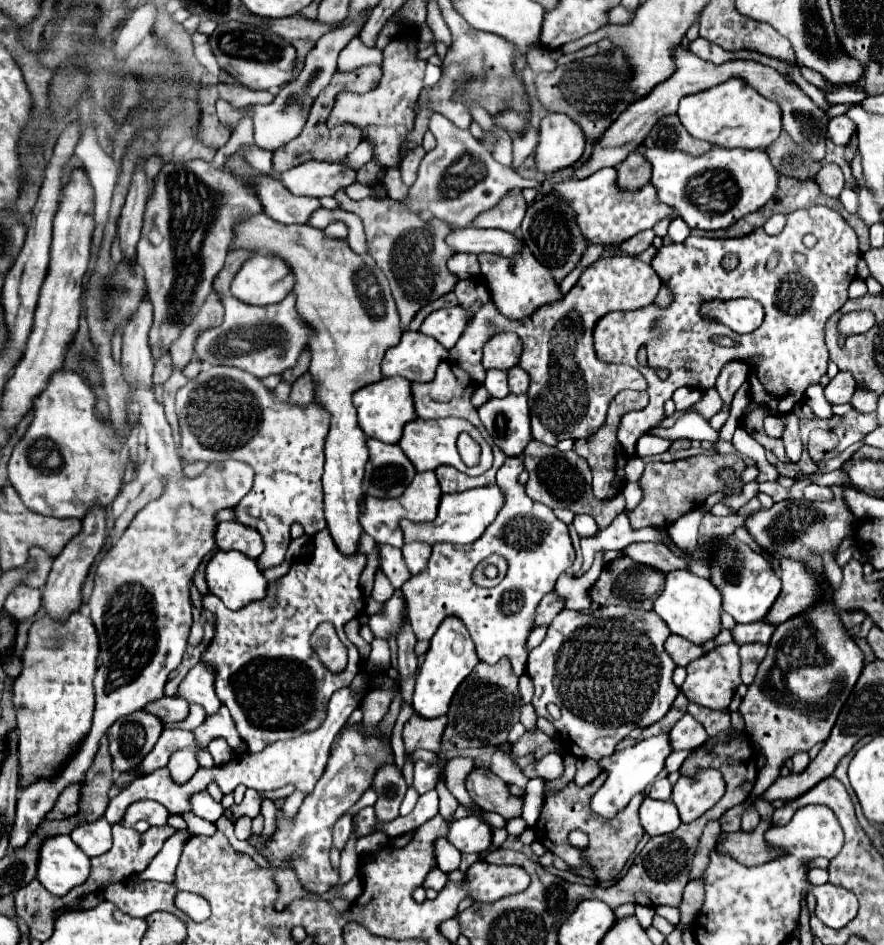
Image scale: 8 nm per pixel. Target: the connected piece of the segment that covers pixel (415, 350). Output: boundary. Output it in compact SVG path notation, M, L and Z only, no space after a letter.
M404 332L400 344L390 348L382 360L382 376L402 376L410 382L430 382L438 362L448 360L448 350L422 332Z

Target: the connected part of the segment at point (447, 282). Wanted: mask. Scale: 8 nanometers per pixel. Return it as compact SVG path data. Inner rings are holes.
M340 188L338 194L334 194L334 200L342 210L354 212L362 218L370 250L368 254L376 260L376 264L382 268L390 282L404 330L408 328L408 324L420 308L438 300L454 288L458 280L446 270L446 260L452 256L452 250L444 242L444 236L448 234L444 222L438 222L436 218L430 222L422 222L416 214L406 214L406 210L402 210L402 206L398 206L398 202L390 198L352 200L348 198L344 188ZM370 210L374 212L370 214Z

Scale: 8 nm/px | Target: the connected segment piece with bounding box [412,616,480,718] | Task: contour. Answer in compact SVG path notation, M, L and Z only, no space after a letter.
M456 616L444 618L444 622L440 624L440 628L436 630L436 634L430 640L426 660L422 662L418 678L416 678L416 690L414 690L414 700L412 700L412 708L416 710L416 714L420 714L424 718L436 718L436 716L446 714L454 690L474 670L474 666L478 662L480 660L478 660L474 642L470 638L464 622L460 622Z

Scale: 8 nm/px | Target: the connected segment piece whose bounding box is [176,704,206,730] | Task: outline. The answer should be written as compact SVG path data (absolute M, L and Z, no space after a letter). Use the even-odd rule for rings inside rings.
M190 704L190 712L188 712L186 720L180 720L176 726L178 728L186 728L186 730L196 730L204 720L206 720L204 708L198 706L198 704Z

